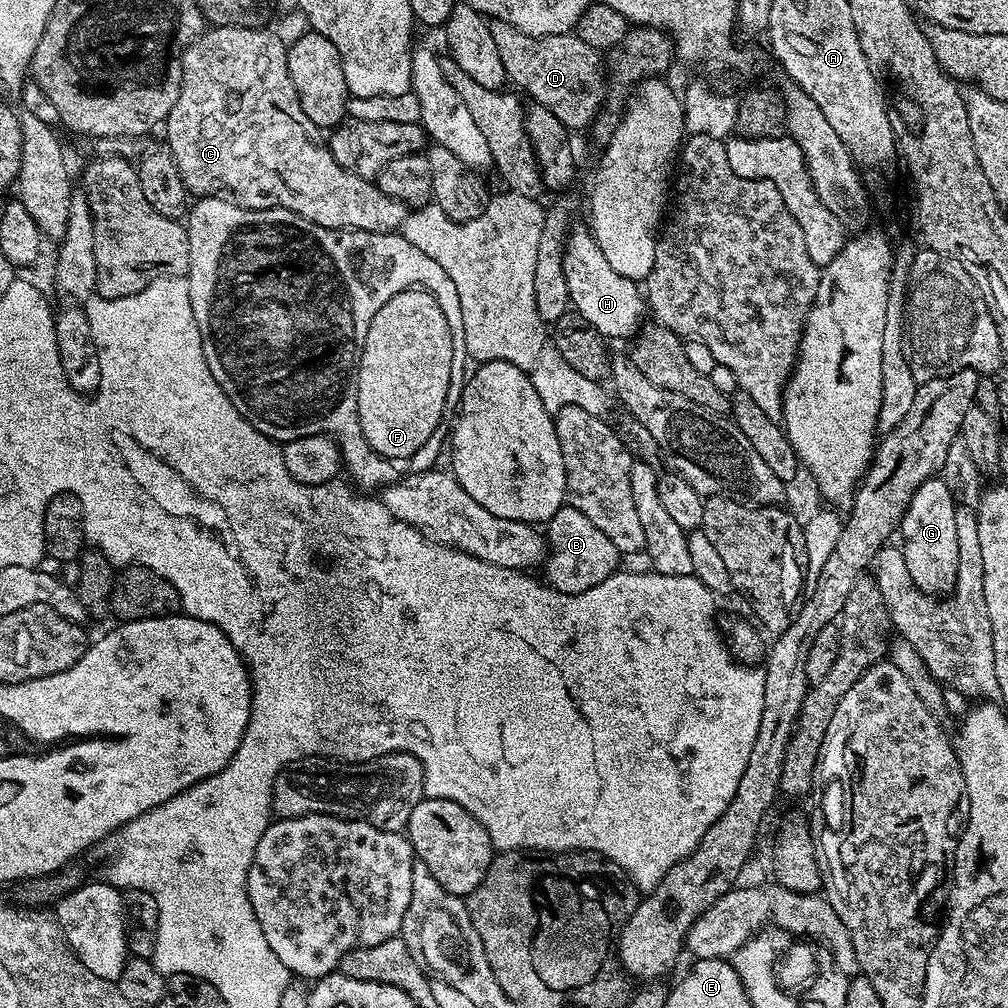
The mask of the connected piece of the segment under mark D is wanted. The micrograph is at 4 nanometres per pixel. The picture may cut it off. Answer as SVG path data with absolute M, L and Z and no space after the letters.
M501 20L491 21L490 34L502 57L505 77L511 83L513 80L521 93L529 92L536 99L533 101L550 110L564 128L591 129L606 99L606 68L601 53L594 46L586 46L586 42L572 32L557 36L522 34L522 30Z

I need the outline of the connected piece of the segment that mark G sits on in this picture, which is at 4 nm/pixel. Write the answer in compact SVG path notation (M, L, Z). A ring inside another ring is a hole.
M940 478L927 480L918 486L898 529L898 536L904 539L902 551L913 584L933 598L940 598L943 592L951 593L956 587L956 575L960 569L957 507L957 497Z

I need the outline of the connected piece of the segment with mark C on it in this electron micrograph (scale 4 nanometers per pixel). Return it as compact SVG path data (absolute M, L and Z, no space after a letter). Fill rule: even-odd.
M215 26L209 27L200 37L192 42L184 51L182 62L182 86L178 94L178 102L174 110L170 110L166 121L168 128L168 140L166 147L171 150L176 165L180 168L182 182L188 187L193 197L203 198L206 196L219 196L227 198L239 208L253 208L254 210L266 210L267 208L285 208L294 214L314 222L318 226L327 228L357 228L367 232L396 232L402 221L409 214L409 209L404 203L394 197L387 197L379 189L376 182L371 179L354 174L338 164L332 157L332 151L328 149L327 143L322 139L318 131L318 125L310 122L306 114L302 114L302 102L298 102L298 94L294 90L294 82L290 82L290 70L288 69L288 44L280 41L272 32L267 32L267 27L243 28L242 26Z

